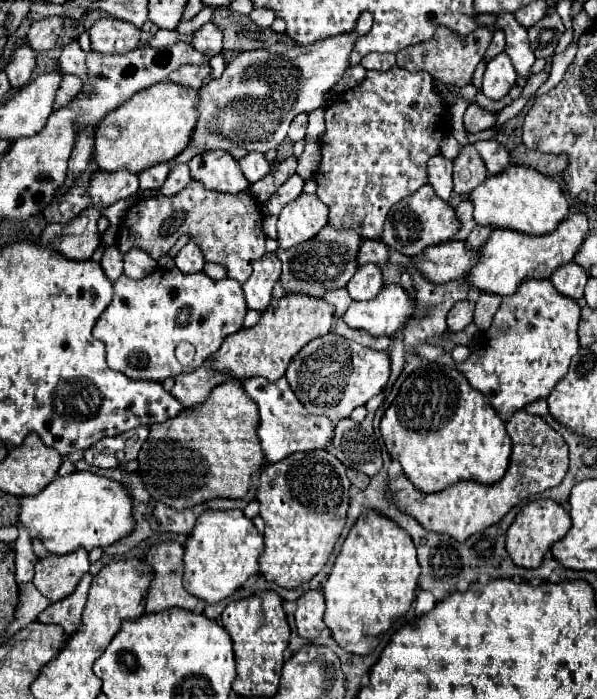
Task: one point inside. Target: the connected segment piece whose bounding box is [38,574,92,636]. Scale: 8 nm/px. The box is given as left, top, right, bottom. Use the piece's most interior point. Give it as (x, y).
(67, 613)

